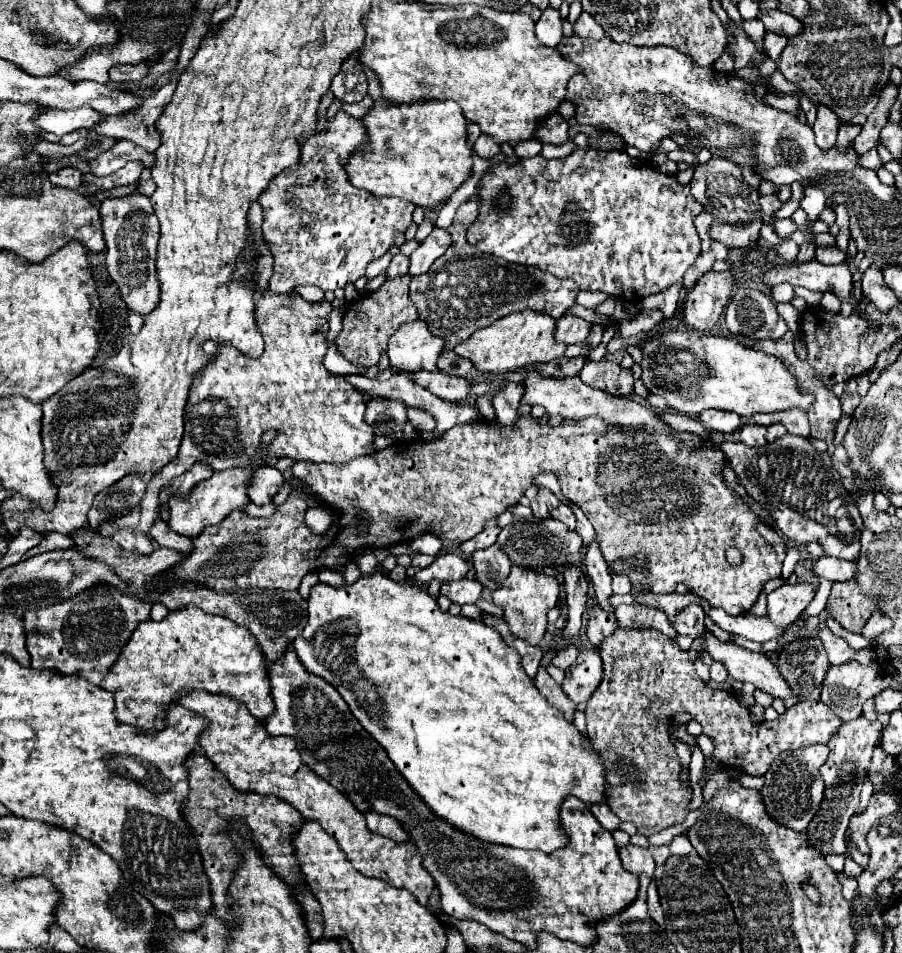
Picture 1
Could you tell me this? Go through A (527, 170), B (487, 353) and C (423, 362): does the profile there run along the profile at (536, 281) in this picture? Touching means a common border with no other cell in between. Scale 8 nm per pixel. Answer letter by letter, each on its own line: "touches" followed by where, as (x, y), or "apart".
A: touches (512, 261)
B: touches (515, 312)
C: touches (432, 333)

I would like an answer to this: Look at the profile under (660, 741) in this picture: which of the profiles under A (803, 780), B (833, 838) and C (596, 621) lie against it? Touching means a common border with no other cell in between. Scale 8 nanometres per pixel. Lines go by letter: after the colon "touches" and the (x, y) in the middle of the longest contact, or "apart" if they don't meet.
A: touches (811, 744)
B: touches (834, 733)
C: touches (606, 637)

